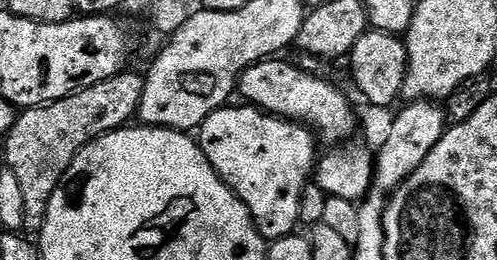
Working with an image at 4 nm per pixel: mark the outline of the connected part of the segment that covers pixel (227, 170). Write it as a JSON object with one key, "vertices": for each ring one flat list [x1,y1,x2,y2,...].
{"vertices":[[253,105,234,106,224,106,203,121,200,146,214,172,248,209,263,239,273,241,299,226,300,197,315,174,319,144,315,132,301,123,268,115]]}

